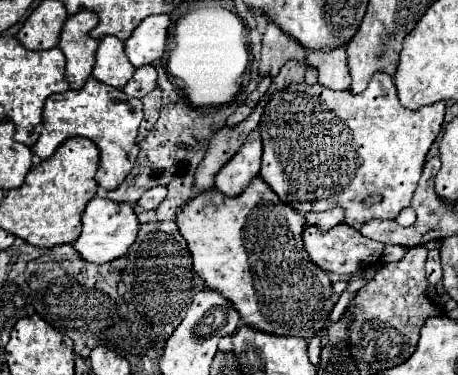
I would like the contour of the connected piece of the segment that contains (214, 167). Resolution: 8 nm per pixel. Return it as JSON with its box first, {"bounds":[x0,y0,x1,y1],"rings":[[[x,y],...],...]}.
{"bounds":[194,96,268,192],"rings":[[[264,96],[260,100],[260,104],[252,110],[252,114],[236,128],[224,126],[222,130],[216,132],[216,136],[210,140],[208,152],[206,152],[204,160],[200,162],[200,168],[194,178],[194,186],[198,192],[206,192],[206,190],[214,188],[216,172],[220,172],[220,168],[224,168],[224,164],[240,150],[240,144],[244,144],[244,138],[248,138],[248,134],[258,128],[266,102],[268,102],[268,96]]]}

